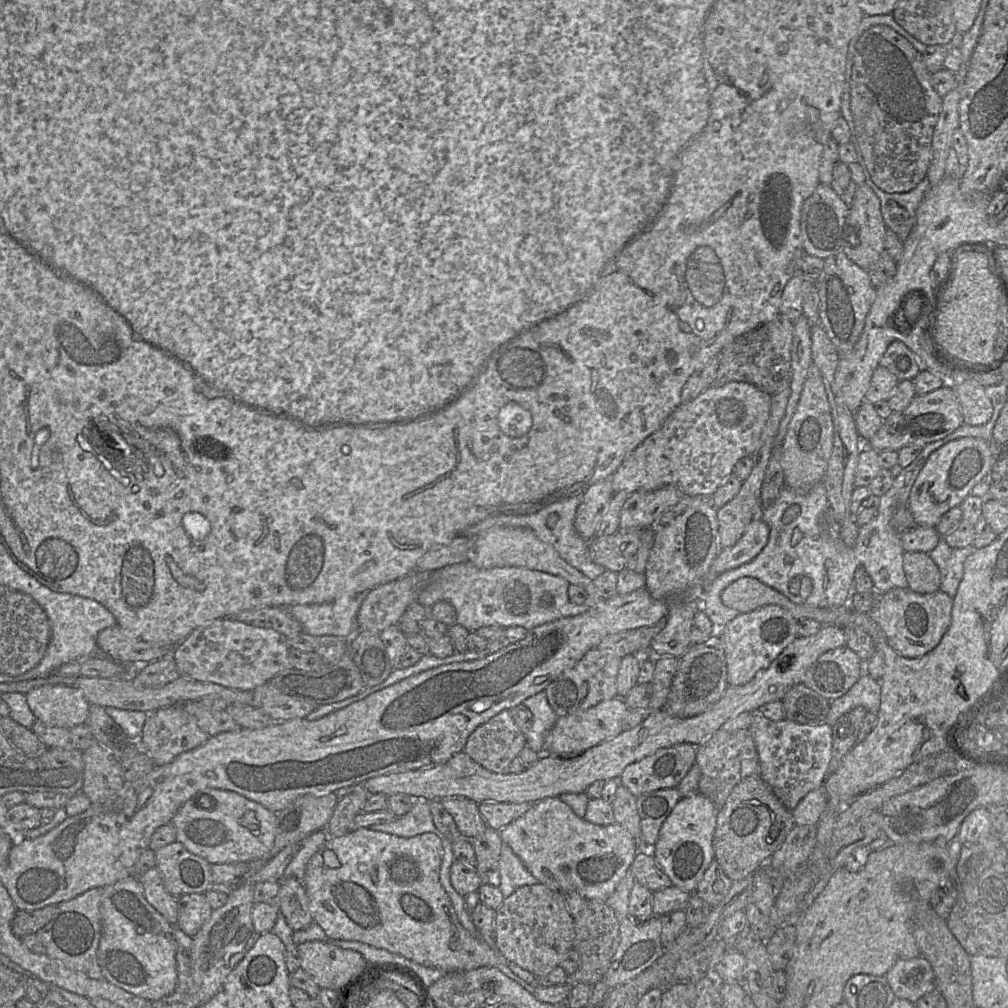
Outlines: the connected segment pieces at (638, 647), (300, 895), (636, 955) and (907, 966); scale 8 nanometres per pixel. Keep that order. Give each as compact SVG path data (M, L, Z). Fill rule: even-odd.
M666 617L650 627L627 630L604 637L598 649L609 649L619 658L629 654L643 654L650 651L652 639L665 627Z
M283 877L279 883L280 912L287 924L293 931L307 928L313 922L313 917L303 883L295 877Z
M630 914L619 922L620 941L618 948L611 959L609 968L603 980L612 989L623 984L649 968L665 951L661 943L661 922L658 916L653 915L641 922Z
M921 955L897 960L887 971L885 978L895 997L912 1003L936 989L932 967Z

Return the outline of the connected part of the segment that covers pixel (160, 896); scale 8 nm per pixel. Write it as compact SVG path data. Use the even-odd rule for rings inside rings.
M154 867L138 877L144 897L167 921L176 925L178 920L178 898L169 894L163 885L161 873Z

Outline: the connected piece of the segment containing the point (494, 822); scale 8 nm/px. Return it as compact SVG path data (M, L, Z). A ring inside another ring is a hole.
M482 802L478 810L486 825L496 831L526 813L534 803Z

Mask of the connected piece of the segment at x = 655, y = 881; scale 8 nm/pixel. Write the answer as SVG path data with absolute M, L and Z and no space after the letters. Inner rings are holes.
M640 845L640 850L630 866L635 881L651 892L672 886L671 880L653 857L653 846Z

